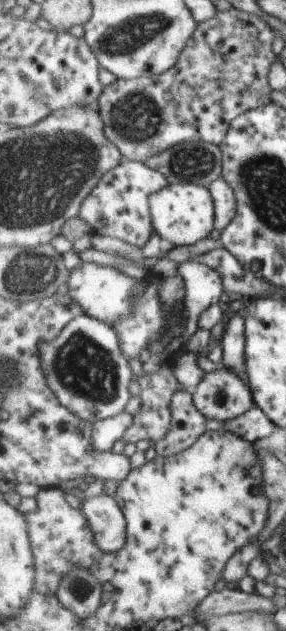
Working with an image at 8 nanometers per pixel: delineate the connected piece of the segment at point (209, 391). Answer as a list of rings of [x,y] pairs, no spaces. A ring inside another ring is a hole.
[[[225,369],[209,372],[195,392],[196,406],[209,419],[224,422],[244,416],[255,403],[255,393],[247,379]]]

